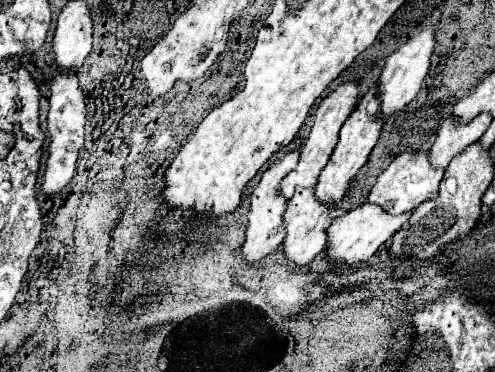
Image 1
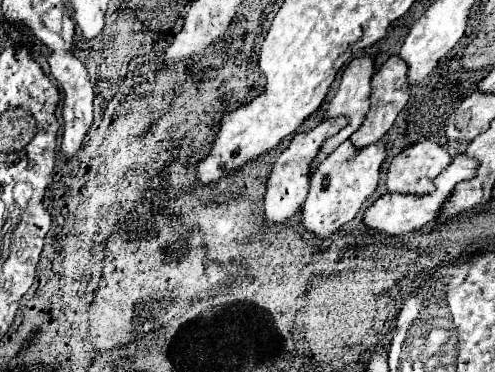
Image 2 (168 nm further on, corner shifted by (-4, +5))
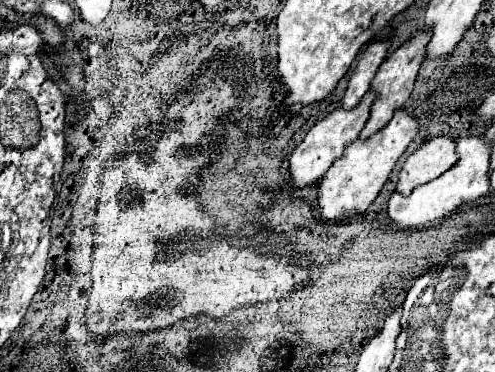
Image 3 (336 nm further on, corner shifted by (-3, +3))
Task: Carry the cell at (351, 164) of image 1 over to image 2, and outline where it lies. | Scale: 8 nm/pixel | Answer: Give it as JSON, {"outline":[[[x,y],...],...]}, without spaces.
{"outline":[[[392,55],[372,77],[372,93],[370,93],[370,101],[372,101],[372,107],[366,115],[366,121],[362,123],[362,127],[350,137],[352,145],[354,147],[366,147],[370,143],[376,143],[380,141],[386,131],[392,127],[392,123],[396,121],[398,113],[406,107],[408,99],[410,99],[410,83],[408,83],[408,75],[406,75],[408,67],[406,67],[406,61],[402,61],[398,55]]]}

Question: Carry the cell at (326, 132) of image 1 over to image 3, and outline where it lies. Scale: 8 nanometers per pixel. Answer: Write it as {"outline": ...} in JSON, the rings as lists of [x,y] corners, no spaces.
{"outline":[[[373,41],[371,45],[367,45],[357,67],[353,69],[347,91],[341,99],[343,109],[353,109],[355,105],[361,103],[363,95],[369,91],[369,85],[371,85],[371,81],[379,69],[379,65],[387,57],[387,49],[389,49],[389,41]]]}

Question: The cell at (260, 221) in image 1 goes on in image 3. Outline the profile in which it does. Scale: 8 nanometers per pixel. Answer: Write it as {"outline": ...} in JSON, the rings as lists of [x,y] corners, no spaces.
{"outline":[[[369,91],[355,109],[351,109],[351,111],[335,109],[323,121],[319,121],[315,127],[309,129],[305,139],[293,149],[293,153],[289,157],[289,177],[291,177],[291,185],[295,189],[317,183],[325,175],[325,171],[333,165],[333,161],[343,155],[345,147],[359,137],[361,129],[365,127],[365,123],[369,119],[369,107],[371,107],[373,99],[375,99],[375,93]]]}

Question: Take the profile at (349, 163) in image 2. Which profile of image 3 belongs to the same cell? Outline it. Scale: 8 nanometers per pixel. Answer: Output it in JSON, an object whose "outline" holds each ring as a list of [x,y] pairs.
{"outline":[[[399,109],[393,115],[393,119],[389,121],[389,125],[383,127],[373,137],[369,137],[369,141],[353,141],[353,145],[349,145],[345,149],[343,157],[339,157],[331,165],[331,169],[323,175],[323,179],[319,181],[317,205],[319,205],[321,217],[325,221],[337,223],[347,217],[365,213],[367,207],[377,197],[377,193],[381,191],[381,187],[385,185],[391,169],[395,167],[395,163],[401,157],[401,153],[405,151],[405,147],[417,135],[417,127],[419,127],[417,121],[405,109]]]}

